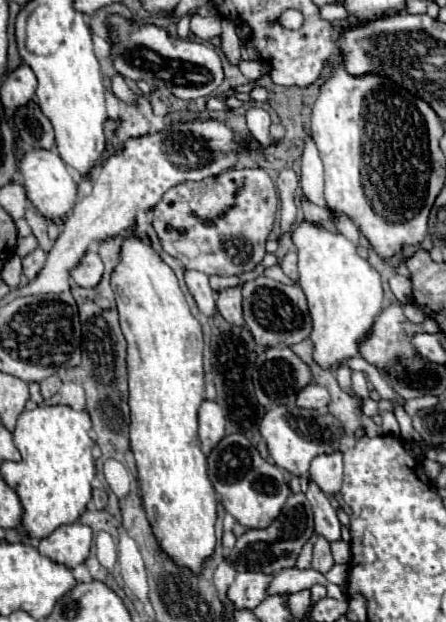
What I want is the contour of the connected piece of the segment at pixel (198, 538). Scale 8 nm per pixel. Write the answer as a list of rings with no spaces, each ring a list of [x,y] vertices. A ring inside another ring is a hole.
[[[128,235],[122,245],[120,265],[112,273],[112,289],[118,303],[120,327],[128,341],[128,385],[130,385],[130,445],[136,459],[142,503],[160,549],[180,567],[202,573],[204,561],[216,549],[216,493],[206,473],[206,457],[198,441],[196,411],[204,399],[202,329],[192,317],[172,269],[156,255],[150,241]]]

